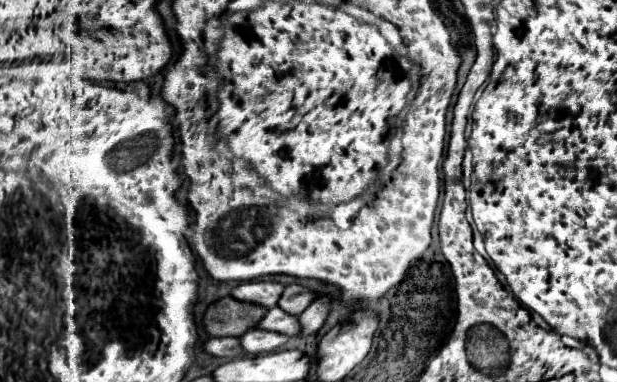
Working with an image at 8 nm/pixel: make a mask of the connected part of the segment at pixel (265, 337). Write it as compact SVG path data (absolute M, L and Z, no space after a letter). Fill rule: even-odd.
M249 330L249 334L241 336L241 346L245 346L247 354L259 354L259 352L273 352L279 346L283 346L287 342L285 334L279 332L271 332L271 330Z

